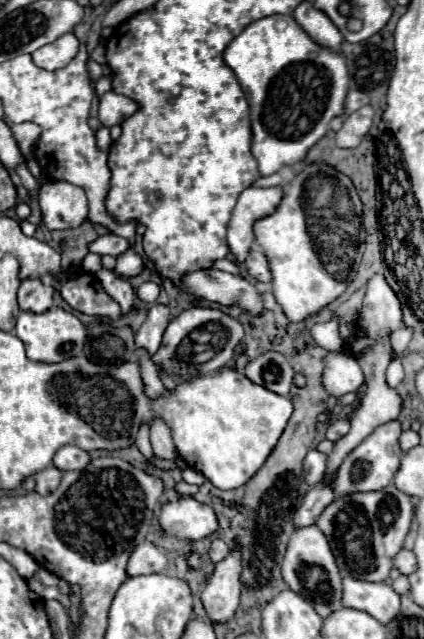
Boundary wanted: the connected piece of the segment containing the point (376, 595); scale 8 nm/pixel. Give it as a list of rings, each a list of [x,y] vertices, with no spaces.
[[[343,579],[343,605],[369,613],[381,623],[389,623],[399,613],[399,595],[387,583]]]

